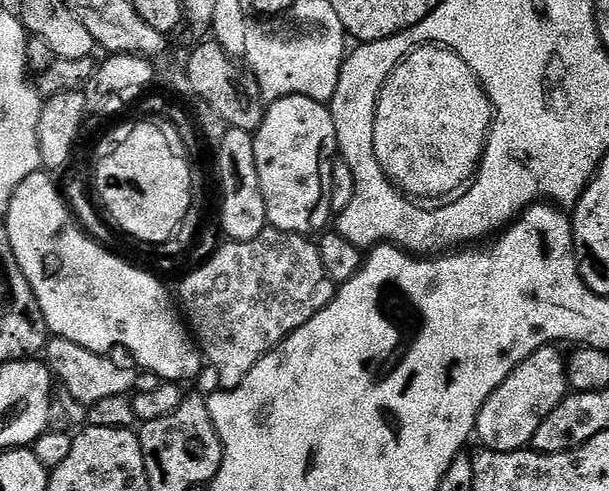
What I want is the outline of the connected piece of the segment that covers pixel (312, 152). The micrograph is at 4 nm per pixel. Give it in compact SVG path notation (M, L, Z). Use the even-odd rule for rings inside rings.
M286 96L264 110L261 125L253 134L253 157L257 157L257 177L261 181L261 197L265 197L268 224L274 230L294 235L311 237L316 234L314 231L322 232L328 226L326 223L333 219L331 186L333 165L337 161L337 137L330 106L305 96Z

